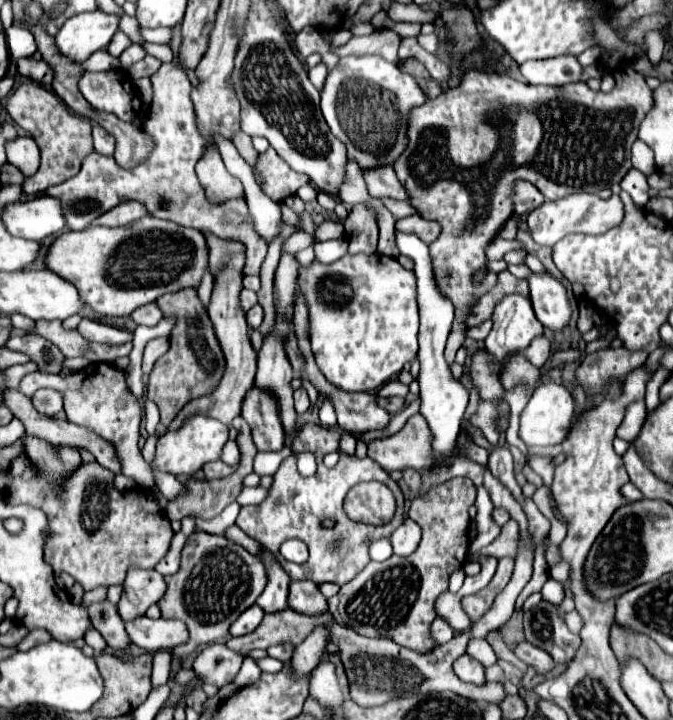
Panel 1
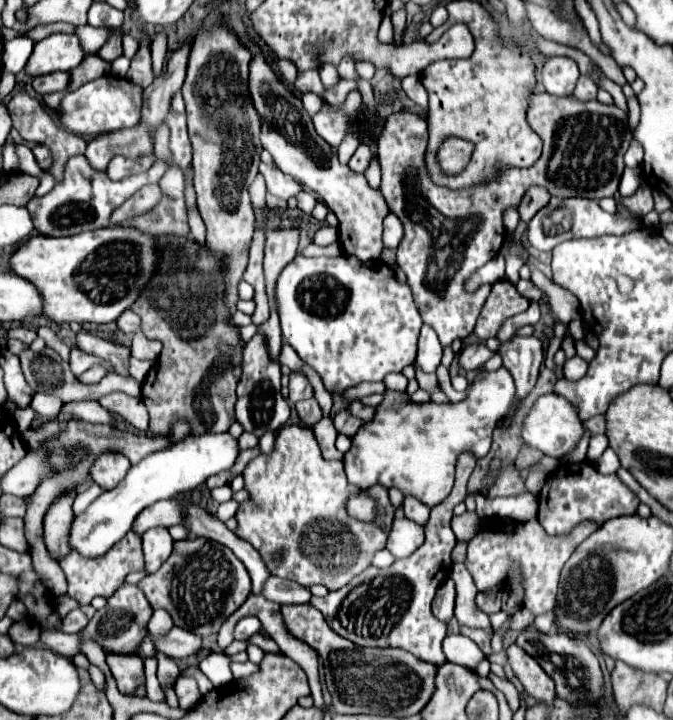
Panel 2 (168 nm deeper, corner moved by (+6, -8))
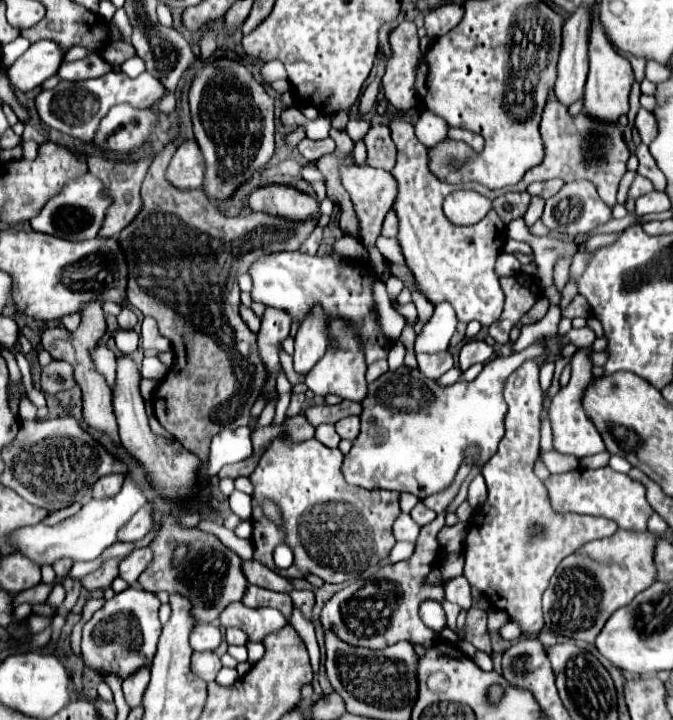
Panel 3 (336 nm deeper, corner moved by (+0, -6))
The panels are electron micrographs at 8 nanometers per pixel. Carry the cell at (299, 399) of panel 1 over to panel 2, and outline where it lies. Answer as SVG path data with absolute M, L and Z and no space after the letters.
M291 372L289 374L289 400L295 404L307 398L313 398L313 386L309 384L307 376L301 372Z

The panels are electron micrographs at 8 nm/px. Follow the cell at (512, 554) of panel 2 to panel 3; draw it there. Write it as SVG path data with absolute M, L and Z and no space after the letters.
M525 360L509 376L505 384L505 400L509 404L505 436L499 442L495 456L483 466L489 498L469 520L463 550L463 576L471 586L477 586L495 608L505 610L513 622L519 622L523 634L539 634L543 628L541 598L559 562L583 544L611 536L617 530L617 524L597 516L555 514L549 504L547 488L533 474L533 464L539 456L541 426L541 386L535 360Z

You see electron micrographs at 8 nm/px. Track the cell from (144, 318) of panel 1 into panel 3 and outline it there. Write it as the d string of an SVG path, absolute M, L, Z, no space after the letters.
M123 306L123 310L119 312L117 320L119 320L119 326L121 326L123 330L133 330L133 328L137 326L137 316L135 316L135 312L133 312L131 308L127 308L127 306Z

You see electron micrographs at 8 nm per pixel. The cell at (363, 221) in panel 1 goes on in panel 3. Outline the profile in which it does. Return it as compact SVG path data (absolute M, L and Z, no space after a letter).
M355 164L339 166L339 178L341 178L343 188L349 192L353 208L355 208L355 214L357 214L361 244L365 248L375 246L377 238L381 236L381 226L383 226L383 220L385 220L385 214L391 210L393 200L397 196L395 178L385 170L377 170L377 168L371 168L371 166L359 166L357 168Z

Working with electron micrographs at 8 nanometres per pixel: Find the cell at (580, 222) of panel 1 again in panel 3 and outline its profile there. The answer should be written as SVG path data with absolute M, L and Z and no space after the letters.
M575 180L575 182L567 182L553 198L545 202L545 212L541 216L541 222L549 230L555 230L559 234L577 236L581 232L591 232L593 228L609 222L611 218L613 218L611 208L599 198L599 194L595 192L595 186L587 180Z

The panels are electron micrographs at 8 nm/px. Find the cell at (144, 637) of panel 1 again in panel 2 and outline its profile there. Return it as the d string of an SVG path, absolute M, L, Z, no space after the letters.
M173 626L173 630L165 638L153 638L153 642L155 642L155 648L159 652L171 656L173 660L189 658L203 648L203 638L201 636L197 636L189 630L181 630L177 626Z

